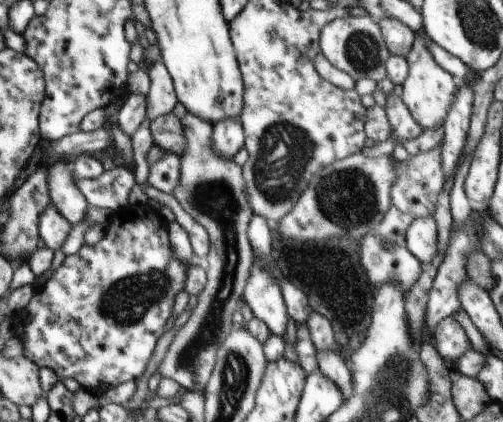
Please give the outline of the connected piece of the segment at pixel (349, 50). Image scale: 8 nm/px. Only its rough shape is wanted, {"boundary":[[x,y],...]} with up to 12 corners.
{"boundary":[[371,16],[335,18],[320,48],[354,81],[385,79],[390,56]]}

